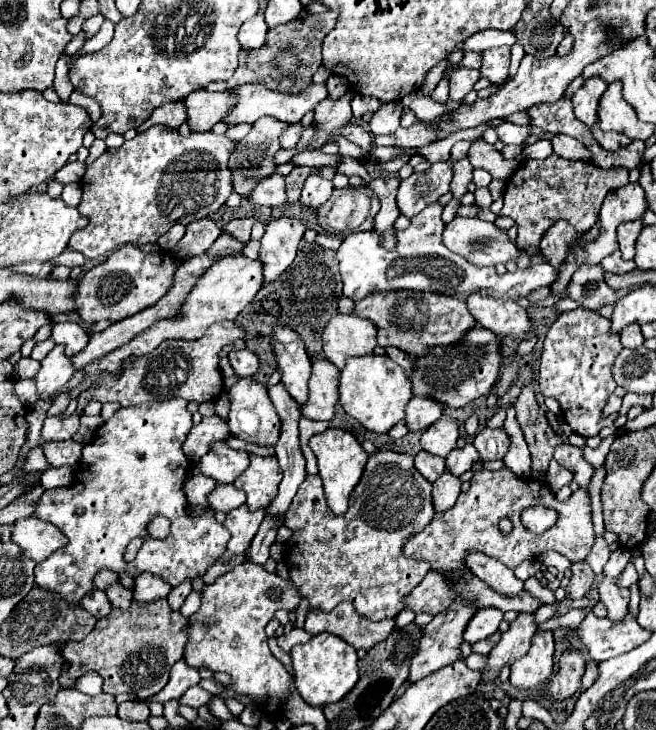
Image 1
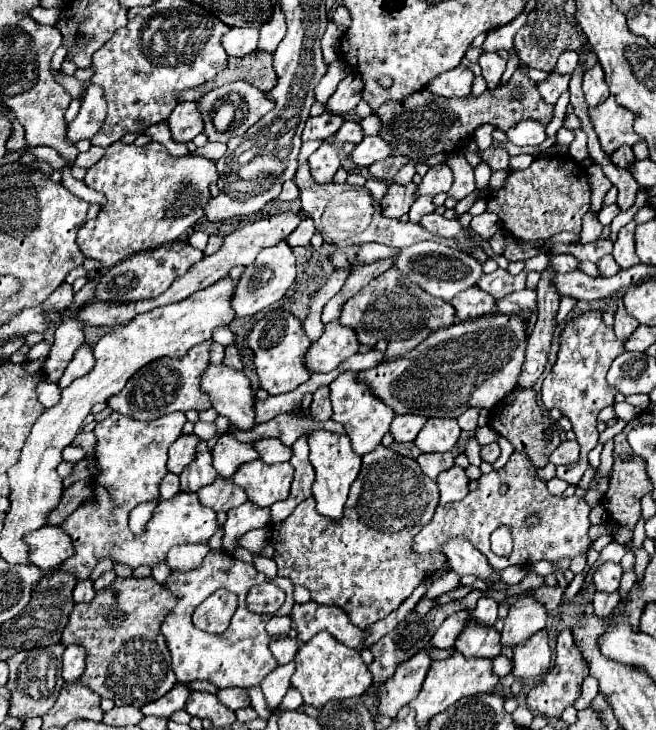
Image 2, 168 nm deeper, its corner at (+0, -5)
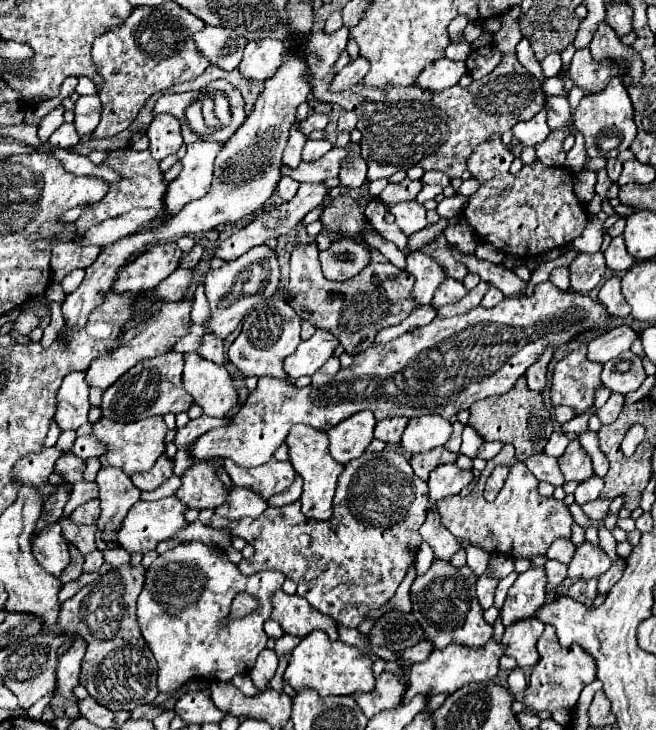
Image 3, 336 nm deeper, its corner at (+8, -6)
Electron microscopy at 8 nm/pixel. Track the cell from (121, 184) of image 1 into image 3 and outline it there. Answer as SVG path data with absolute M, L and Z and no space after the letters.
M125 147L125 149L115 149L115 151L109 151L107 153L107 159L103 161L103 165L109 165L113 171L117 171L121 175L119 183L109 183L109 191L107 195L91 205L77 221L77 233L79 235L85 235L85 231L93 225L99 225L103 223L105 219L113 219L113 217L121 217L125 213L129 213L131 209L155 209L159 215L155 219L151 219L149 223L145 223L143 227L161 227L163 223L169 221L169 217L163 215L163 209L165 209L165 201L163 201L163 195L169 187L169 183L165 181L163 177L163 171L159 169L159 163L149 155L149 151L135 151L131 147Z

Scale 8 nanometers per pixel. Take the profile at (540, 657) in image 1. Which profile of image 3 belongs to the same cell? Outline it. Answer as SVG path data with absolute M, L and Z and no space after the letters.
M533 617L505 629L501 643L507 647L505 655L513 657L517 661L517 667L533 667L539 661L535 645L543 633L543 627L545 625L537 617Z

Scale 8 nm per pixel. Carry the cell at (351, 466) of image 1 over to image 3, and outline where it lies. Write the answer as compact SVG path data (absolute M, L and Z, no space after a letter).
M297 425L293 431L287 435L287 445L289 445L289 457L295 467L295 471L303 477L303 495L301 495L301 511L305 517L311 519L329 519L333 515L333 497L335 497L335 487L337 479L343 473L345 465L337 463L329 455L329 437L325 431L317 431L309 425Z

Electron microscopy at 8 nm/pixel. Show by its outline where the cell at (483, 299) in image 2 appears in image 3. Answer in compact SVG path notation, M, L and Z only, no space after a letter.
M449 279L449 283L443 283L439 289L437 289L437 295L433 297L433 307L443 307L443 305L453 305L457 301L461 301L463 297L467 295L467 289L461 281L455 281L455 279Z

